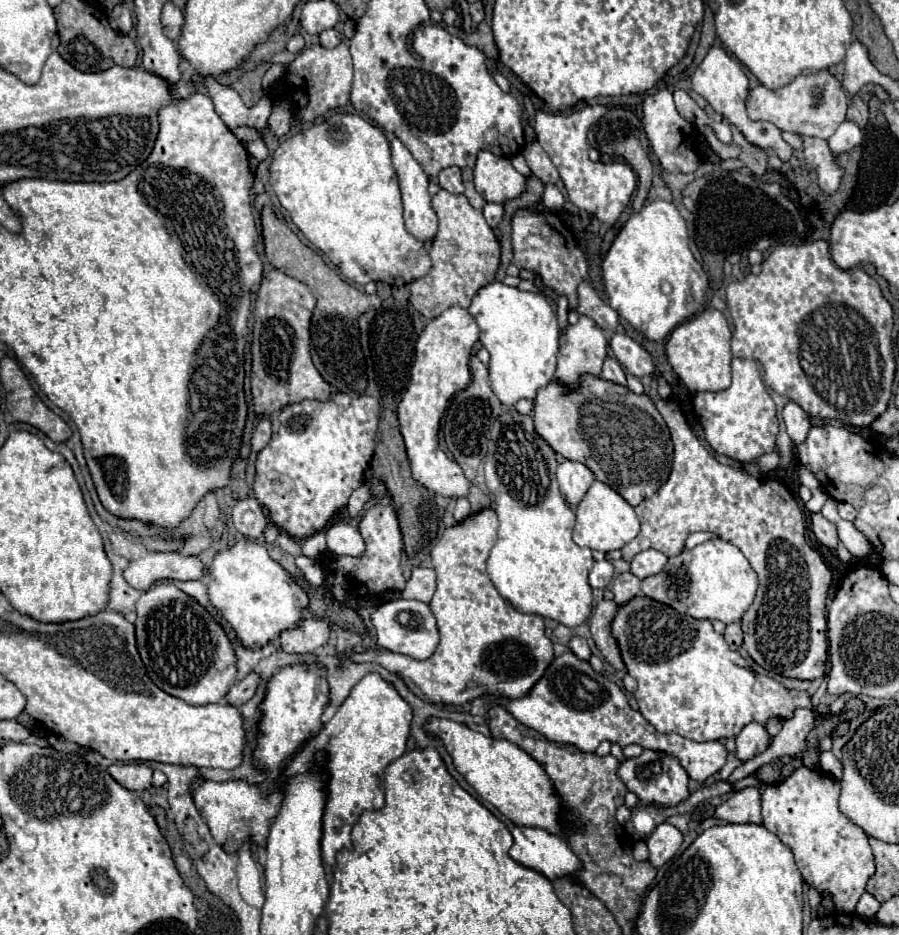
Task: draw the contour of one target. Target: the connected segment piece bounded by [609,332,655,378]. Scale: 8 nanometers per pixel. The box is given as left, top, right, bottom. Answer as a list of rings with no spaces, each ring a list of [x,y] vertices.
[[[617,332],[611,336],[609,346],[611,346],[615,358],[619,360],[619,364],[629,374],[641,378],[641,376],[649,376],[651,372],[655,372],[655,366],[653,366],[649,352],[645,348],[641,348],[633,338]]]

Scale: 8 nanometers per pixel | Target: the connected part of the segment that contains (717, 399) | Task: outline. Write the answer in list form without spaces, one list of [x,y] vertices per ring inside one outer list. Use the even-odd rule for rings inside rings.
[[[733,358],[731,366],[733,366],[731,386],[719,392],[697,392],[693,398],[693,406],[703,426],[705,440],[711,444],[711,448],[717,454],[729,456],[731,460],[743,464],[757,460],[767,452],[773,452],[779,422],[775,416],[775,404],[761,382],[759,366],[753,360],[743,358]]]

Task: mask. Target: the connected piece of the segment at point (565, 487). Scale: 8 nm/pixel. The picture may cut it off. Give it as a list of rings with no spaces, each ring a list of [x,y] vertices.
[[[565,460],[557,468],[557,482],[559,482],[561,494],[573,506],[577,506],[581,502],[581,498],[585,496],[585,492],[593,484],[593,480],[595,480],[593,472],[581,462]]]

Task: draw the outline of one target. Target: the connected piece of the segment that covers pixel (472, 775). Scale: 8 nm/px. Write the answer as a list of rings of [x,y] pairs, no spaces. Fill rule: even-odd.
[[[431,718],[423,728],[429,736],[439,738],[445,744],[453,758],[455,770],[475,788],[475,792],[485,802],[493,804],[503,816],[521,826],[535,826],[557,836],[567,836],[567,832],[563,832],[563,824],[559,824],[561,800],[555,796],[551,780],[543,768],[517,744],[485,736],[465,724],[447,718]]]

